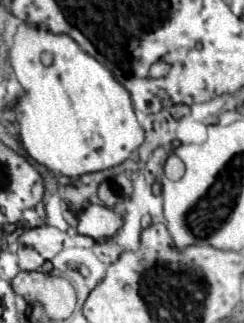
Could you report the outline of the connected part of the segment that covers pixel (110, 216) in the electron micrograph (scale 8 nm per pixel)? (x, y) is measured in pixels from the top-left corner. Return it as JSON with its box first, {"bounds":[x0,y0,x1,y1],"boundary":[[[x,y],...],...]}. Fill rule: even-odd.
{"bounds":[76,204,122,240],"boundary":[[[90,204],[82,212],[78,212],[76,218],[78,234],[90,236],[94,240],[110,238],[122,228],[122,214],[104,204]]]}

